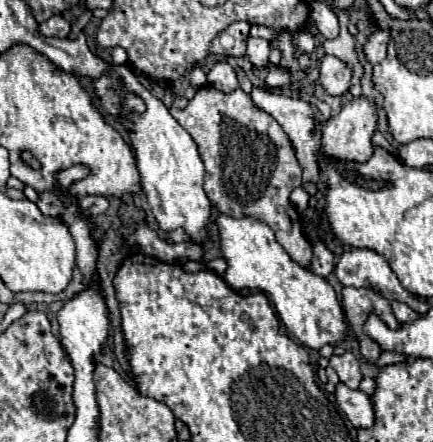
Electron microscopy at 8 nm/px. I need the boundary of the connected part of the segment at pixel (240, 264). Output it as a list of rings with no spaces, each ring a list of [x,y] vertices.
[[[220,213],[216,217],[216,225],[220,233],[222,255],[226,259],[224,281],[232,289],[264,291],[272,299],[274,309],[278,311],[284,325],[296,335],[302,345],[314,351],[318,351],[326,343],[332,345],[344,339],[344,313],[330,283],[294,263],[282,249],[282,245],[276,241],[272,229],[266,223],[254,217],[236,219]]]

